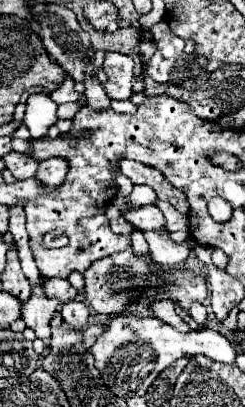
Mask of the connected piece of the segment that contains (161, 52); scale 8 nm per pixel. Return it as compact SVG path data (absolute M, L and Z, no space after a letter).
M157 23L151 27L151 33L157 43L157 51L151 59L145 61L143 73L151 75L157 83L167 83L175 61L183 55L185 41L171 33L168 23Z

